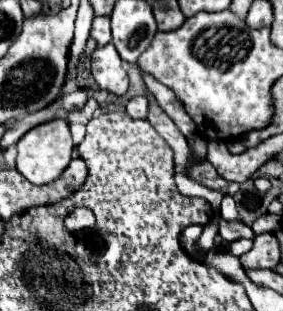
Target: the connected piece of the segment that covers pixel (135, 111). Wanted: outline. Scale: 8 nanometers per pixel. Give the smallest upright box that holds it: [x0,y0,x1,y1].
[127,97,147,119]

